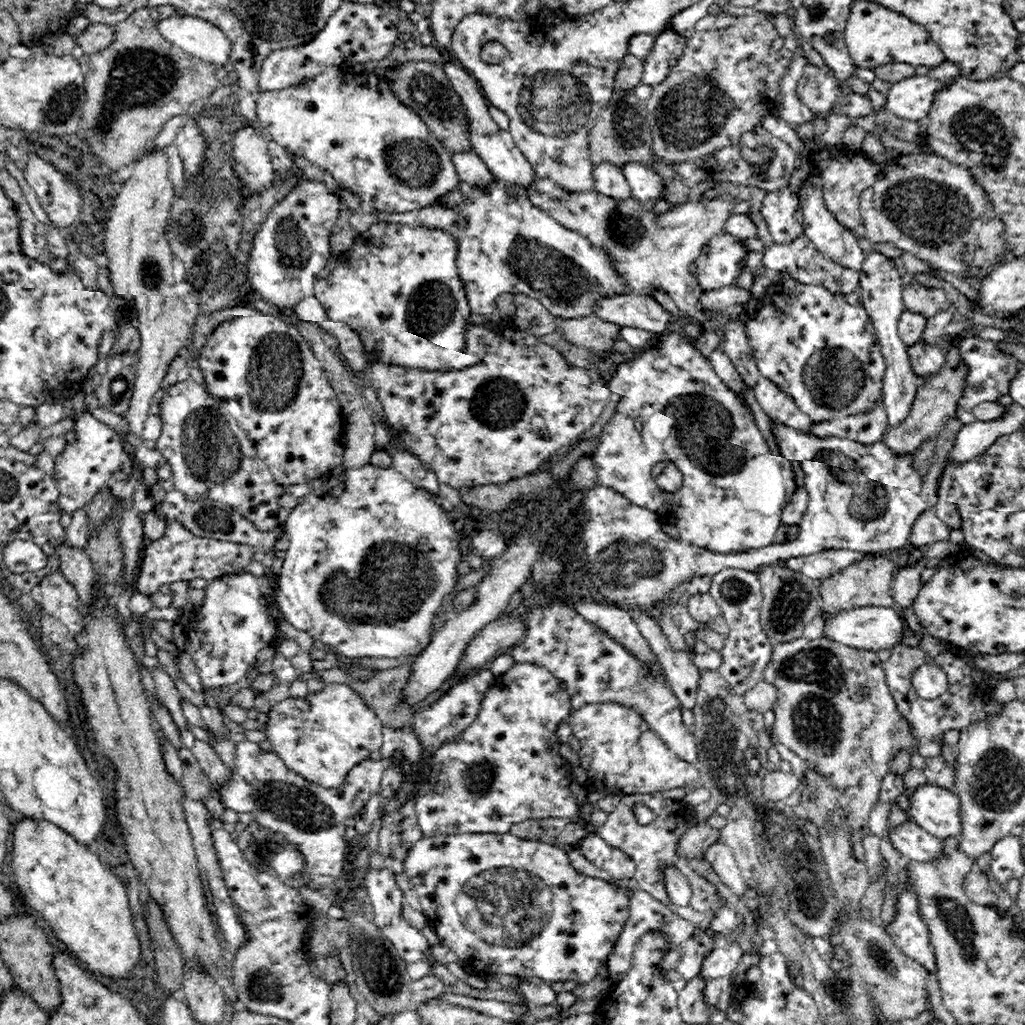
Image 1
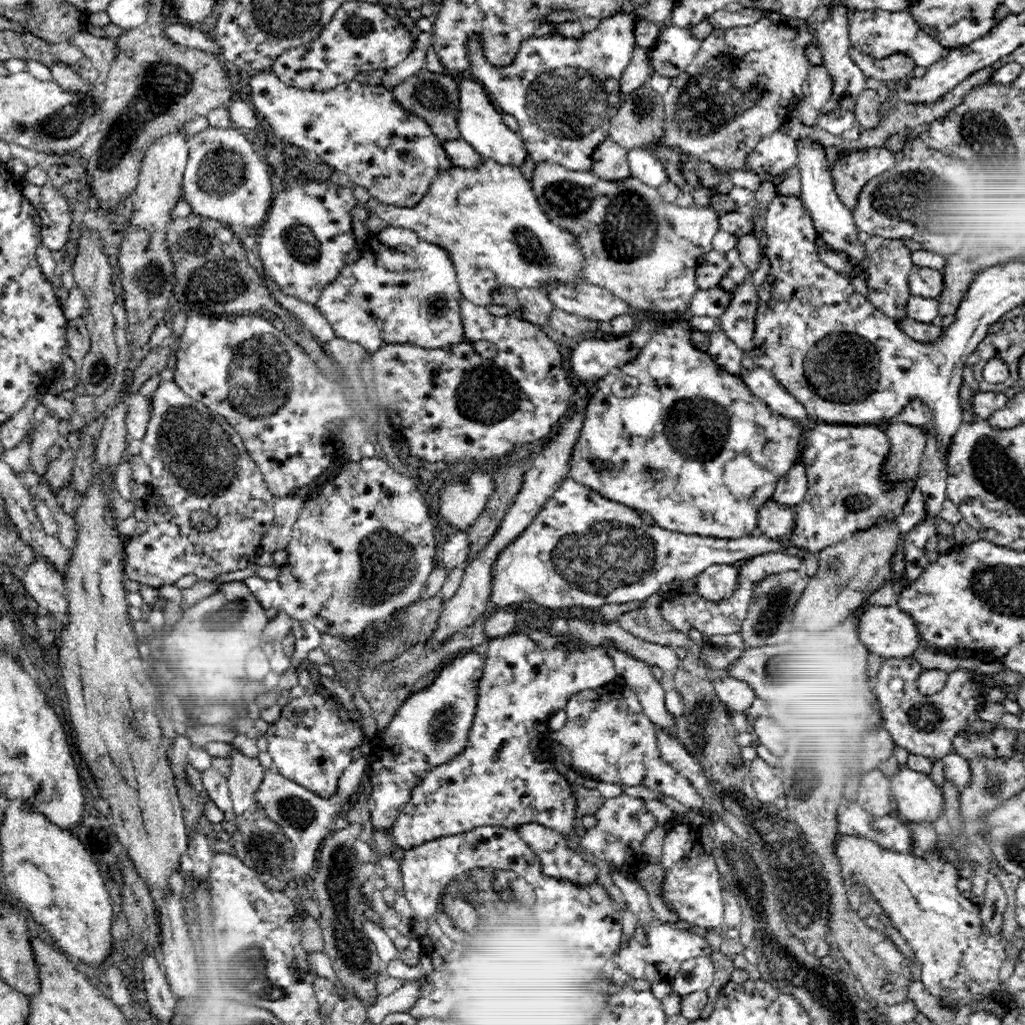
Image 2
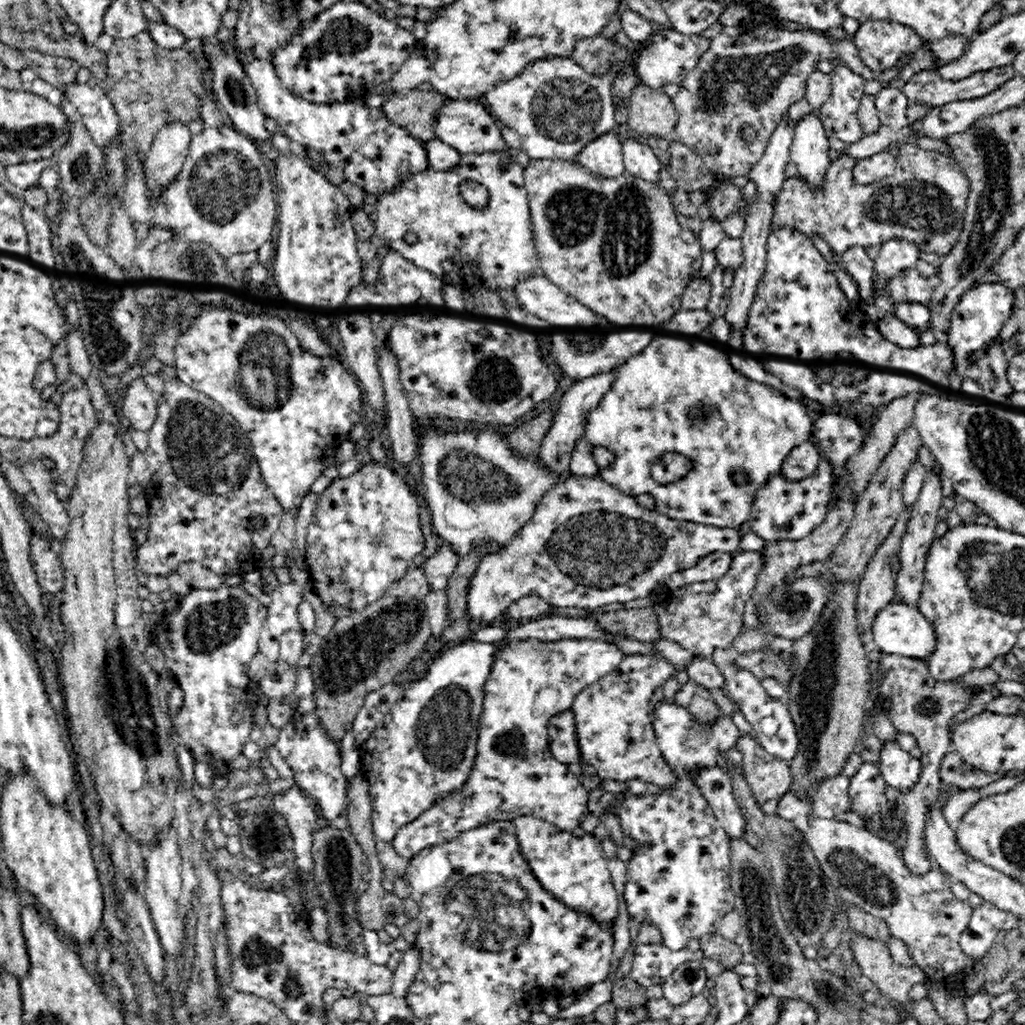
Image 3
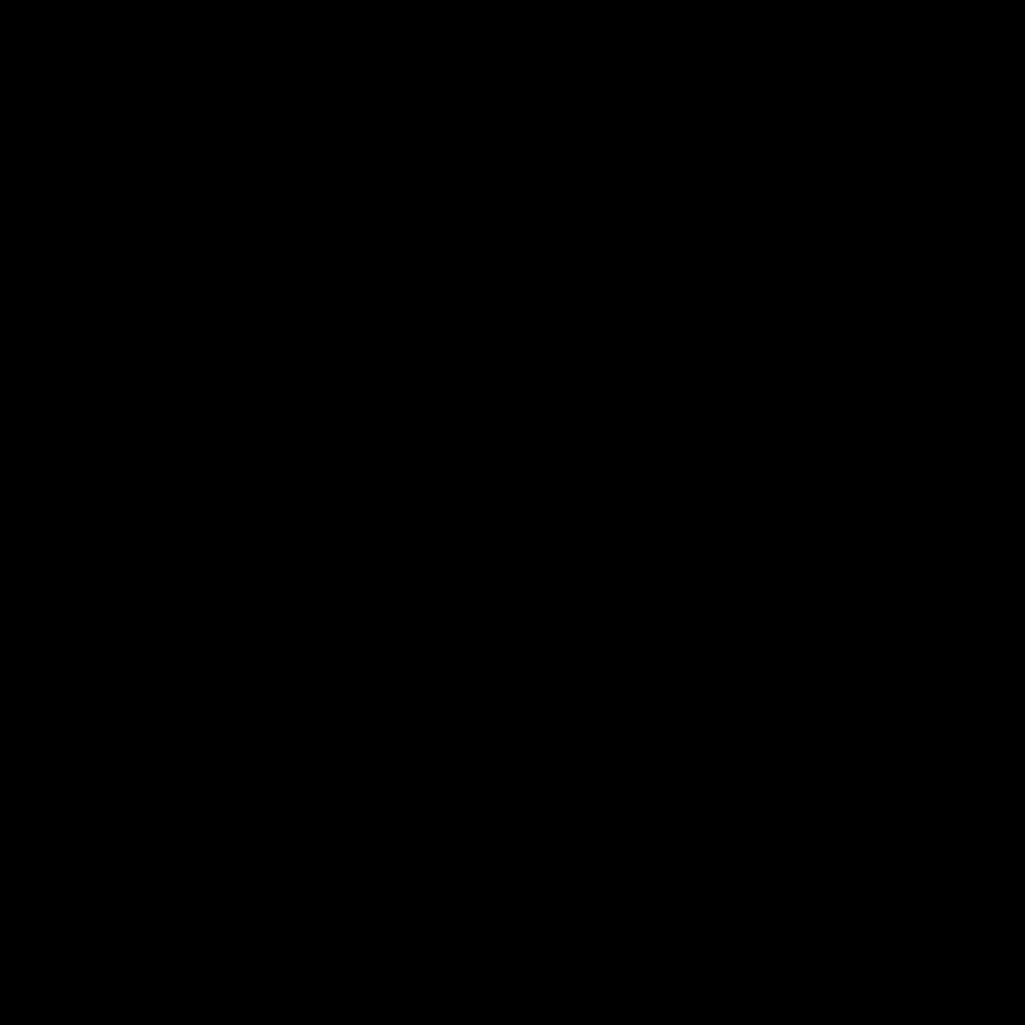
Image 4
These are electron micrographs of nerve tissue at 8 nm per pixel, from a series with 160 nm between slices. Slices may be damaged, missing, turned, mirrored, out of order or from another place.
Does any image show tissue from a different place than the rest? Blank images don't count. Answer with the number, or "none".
none

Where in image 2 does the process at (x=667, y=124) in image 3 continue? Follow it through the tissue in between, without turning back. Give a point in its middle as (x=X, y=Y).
(x=640, y=123)

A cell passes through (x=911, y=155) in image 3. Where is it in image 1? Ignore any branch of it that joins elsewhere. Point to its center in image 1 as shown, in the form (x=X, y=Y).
(x=937, y=210)

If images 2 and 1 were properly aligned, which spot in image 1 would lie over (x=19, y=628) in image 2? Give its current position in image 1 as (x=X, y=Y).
(x=27, y=629)

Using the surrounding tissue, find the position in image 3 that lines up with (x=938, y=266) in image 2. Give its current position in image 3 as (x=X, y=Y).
(x=936, y=276)

